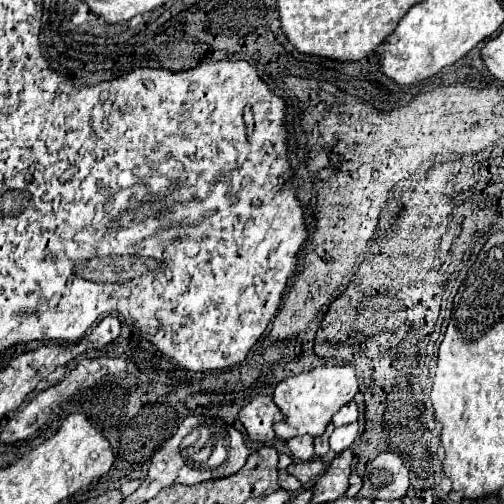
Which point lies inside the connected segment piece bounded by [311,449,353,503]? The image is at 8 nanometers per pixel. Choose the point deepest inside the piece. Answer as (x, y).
(333, 483)

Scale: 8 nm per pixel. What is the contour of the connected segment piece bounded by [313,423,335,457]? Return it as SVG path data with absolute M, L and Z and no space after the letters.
M329 423L329 425L327 425L327 431L325 431L321 437L315 437L315 441L313 441L313 445L315 445L315 457L321 457L321 455L325 455L325 453L329 451L327 439L329 439L329 435L333 433L333 429L335 429L335 425Z

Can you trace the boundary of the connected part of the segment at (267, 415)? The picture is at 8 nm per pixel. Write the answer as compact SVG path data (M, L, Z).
M269 395L255 397L239 411L239 421L243 423L247 437L259 443L275 439L273 423L281 419L283 419L283 413L279 411L279 407L273 403Z

